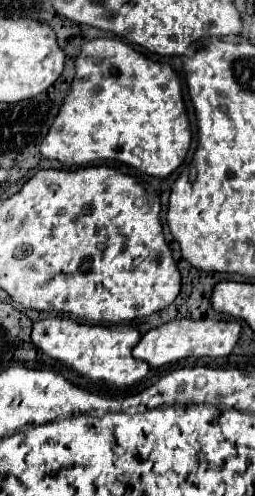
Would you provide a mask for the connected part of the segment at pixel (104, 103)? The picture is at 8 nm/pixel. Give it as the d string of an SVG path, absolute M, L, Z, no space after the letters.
M90 39L76 57L76 75L42 141L40 153L64 165L114 159L152 177L168 177L186 157L192 141L176 71L148 59L118 39Z

